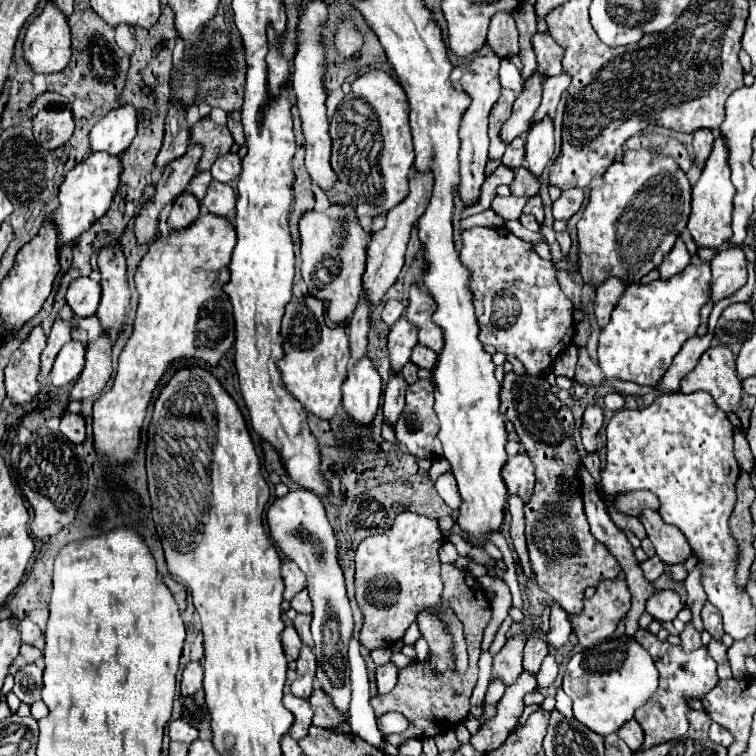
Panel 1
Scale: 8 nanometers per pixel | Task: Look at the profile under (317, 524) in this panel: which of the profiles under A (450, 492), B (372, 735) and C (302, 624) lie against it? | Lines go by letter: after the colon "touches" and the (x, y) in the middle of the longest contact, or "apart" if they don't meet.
A: apart
B: touches (349, 678)
C: touches (311, 631)

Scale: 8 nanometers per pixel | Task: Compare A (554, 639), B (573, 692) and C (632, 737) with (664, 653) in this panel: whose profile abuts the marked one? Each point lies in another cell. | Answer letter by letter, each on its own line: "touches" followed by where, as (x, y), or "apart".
A: apart
B: touches (655, 668)
C: touches (642, 731)

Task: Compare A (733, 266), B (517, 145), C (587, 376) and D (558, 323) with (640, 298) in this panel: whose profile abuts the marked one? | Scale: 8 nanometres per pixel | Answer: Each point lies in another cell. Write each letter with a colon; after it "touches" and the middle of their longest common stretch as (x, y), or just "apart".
A: touches (711, 280)
B: apart
C: touches (601, 370)
D: apart

